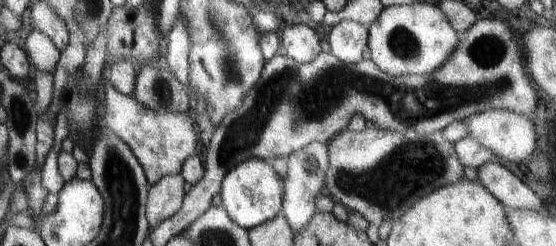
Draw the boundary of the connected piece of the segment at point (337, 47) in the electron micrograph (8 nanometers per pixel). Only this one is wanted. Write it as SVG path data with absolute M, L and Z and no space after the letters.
M348 19L340 21L331 30L328 38L330 52L346 64L356 64L362 60L367 49L367 26Z

